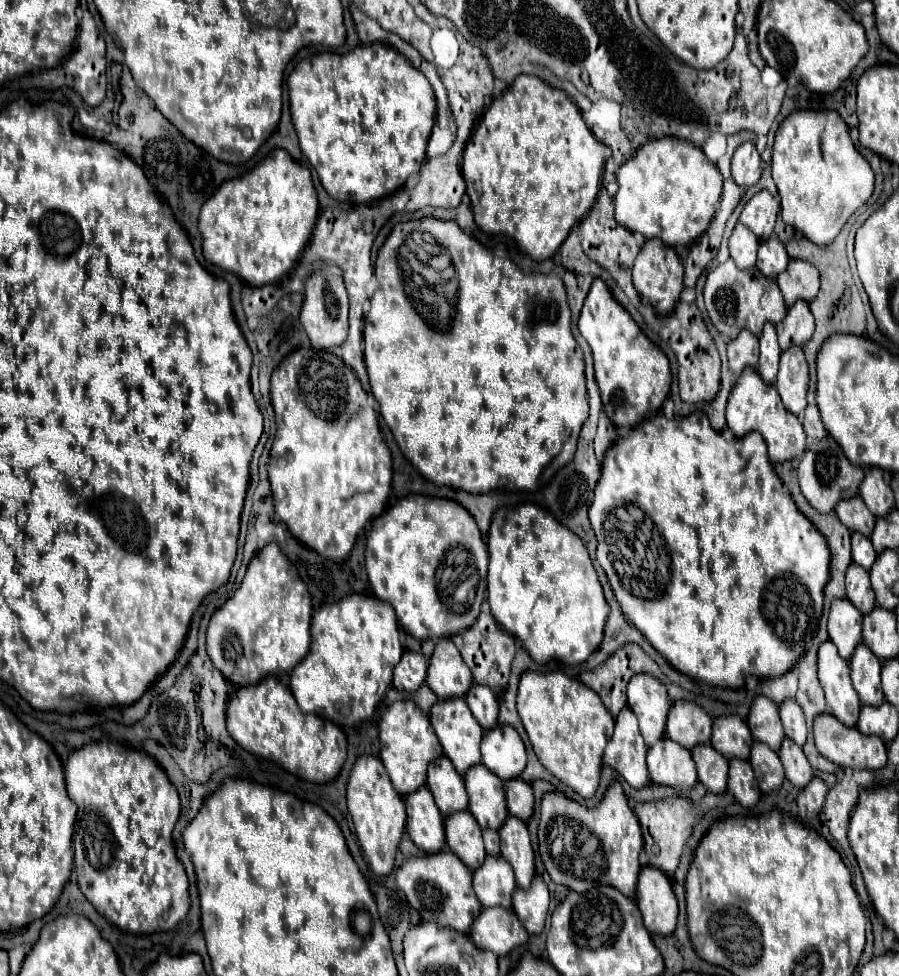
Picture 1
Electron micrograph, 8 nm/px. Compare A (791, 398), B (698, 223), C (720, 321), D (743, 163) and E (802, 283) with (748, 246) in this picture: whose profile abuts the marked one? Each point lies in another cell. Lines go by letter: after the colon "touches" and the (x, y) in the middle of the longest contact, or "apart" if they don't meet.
A: apart
B: apart
C: touches (740, 267)
D: apart
E: apart

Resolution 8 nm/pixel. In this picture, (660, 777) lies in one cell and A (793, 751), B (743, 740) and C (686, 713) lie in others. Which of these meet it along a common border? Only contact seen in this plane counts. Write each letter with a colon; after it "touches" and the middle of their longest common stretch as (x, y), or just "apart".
A: apart
B: apart
C: touches (677, 742)

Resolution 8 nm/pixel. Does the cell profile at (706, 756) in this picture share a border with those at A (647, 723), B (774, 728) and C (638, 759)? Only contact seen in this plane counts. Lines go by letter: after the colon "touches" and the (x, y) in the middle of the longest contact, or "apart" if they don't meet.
A: apart
B: apart
C: apart

